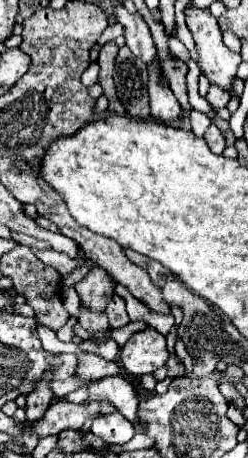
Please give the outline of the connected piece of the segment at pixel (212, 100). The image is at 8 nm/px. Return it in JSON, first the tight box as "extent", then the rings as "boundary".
{"extent":[205,85,230,111],"boundary":[[[213,85],[209,87],[209,93],[205,95],[205,99],[209,101],[209,105],[213,107],[214,111],[227,107],[230,98],[227,91],[223,91],[223,89],[219,89],[219,87],[213,87]]]}

